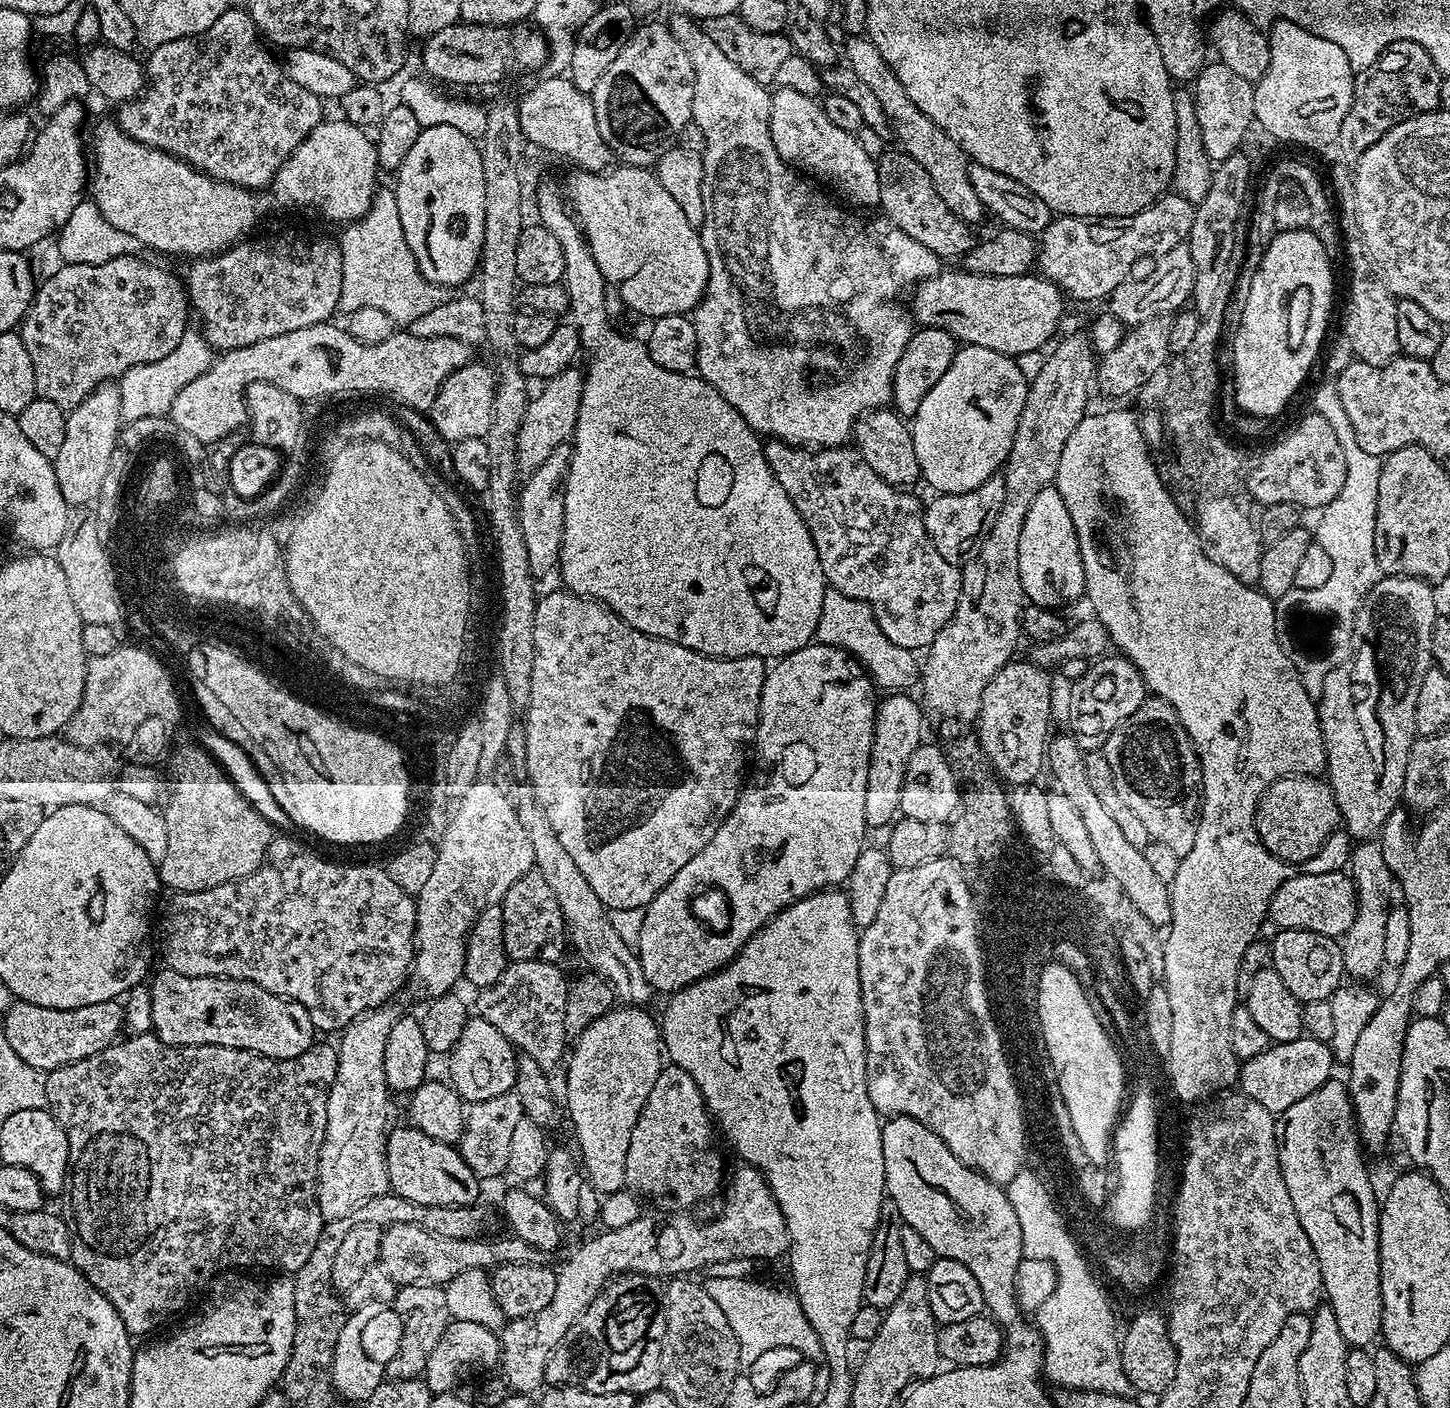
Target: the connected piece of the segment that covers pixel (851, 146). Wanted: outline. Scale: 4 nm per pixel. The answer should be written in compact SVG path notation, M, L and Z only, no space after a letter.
M776 88L771 93L771 98L770 134L774 150L778 150L778 154L787 164L817 181L825 180L820 182L829 189L837 188L849 205L859 206L864 210L871 209L868 208L871 204L879 205L880 183L876 160L866 154L866 150L862 150L853 133L834 126L834 122L826 118L823 107L813 97L798 90Z

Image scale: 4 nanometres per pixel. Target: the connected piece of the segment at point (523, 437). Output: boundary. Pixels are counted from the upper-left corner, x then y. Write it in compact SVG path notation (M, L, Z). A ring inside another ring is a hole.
M573 366L543 381L540 393L533 395L525 406L520 429L517 432L517 466L521 473L533 472L550 456L558 445L571 441L576 431L576 419L582 402L584 372Z

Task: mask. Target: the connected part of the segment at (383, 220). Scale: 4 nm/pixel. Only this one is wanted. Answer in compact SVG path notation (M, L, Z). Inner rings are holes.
M381 187L373 195L372 205L359 220L347 225L344 237L338 243L342 254L342 294L340 308L351 314L362 306L378 306L396 320L397 325L411 325L414 318L422 318L426 310L432 310L446 299L441 285L432 284L424 275L406 246L406 234L402 234L402 222L398 218L396 193L391 187Z

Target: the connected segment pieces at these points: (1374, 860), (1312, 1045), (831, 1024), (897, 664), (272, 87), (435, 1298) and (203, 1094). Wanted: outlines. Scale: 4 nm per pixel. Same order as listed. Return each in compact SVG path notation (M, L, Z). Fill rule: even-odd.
M1379 839L1359 841L1353 847L1349 856L1348 873L1355 883L1356 912L1354 922L1341 939L1344 968L1347 975L1366 980L1362 978L1374 977L1384 966L1384 928L1392 907L1389 894L1391 888L1394 888L1394 873L1386 864Z
M1301 1034L1294 1042L1269 1043L1262 1054L1254 1054L1254 1058L1243 1061L1238 1077L1239 1091L1254 1098L1258 1106L1266 1106L1266 1110L1279 1114L1290 1110L1294 1102L1302 1102L1306 1094L1314 1094L1314 1090L1333 1079L1334 1059L1329 1045L1323 1039L1315 1040L1308 1035Z
M825 890L825 891L822 891L822 892L815 892L815 893L814 893L814 894L813 894L813 895L812 895L812 896L807 896L807 897L806 897L806 898L802 898L802 899L801 899L801 900L799 900L799 901L798 901L798 902L794 902L794 903L793 903L793 904L792 904L792 905L791 905L791 906L790 906L790 907L789 907L789 908L784 908L784 909L782 909L782 910L781 910L781 911L780 911L780 912L779 912L779 913L778 913L778 914L777 914L777 915L776 915L776 916L775 916L775 918L774 918L774 919L773 919L773 920L772 920L772 921L770 921L770 923L768 923L768 924L765 924L765 925L764 925L764 927L763 927L763 928L760 928L760 929L758 929L758 930L757 930L757 931L756 931L756 933L754 933L754 934L753 934L753 936L751 936L751 937L750 937L750 938L749 938L749 939L748 939L748 941L747 941L747 942L746 942L746 946L745 946L745 947L744 947L744 948L743 948L743 949L742 949L742 950L741 950L741 951L740 951L740 952L739 952L739 953L738 953L738 955L737 955L737 956L736 956L736 957L734 957L734 959L732 959L732 960L731 960L731 962L730 962L730 963L729 963L729 964L728 964L728 965L726 965L726 966L725 966L725 967L724 967L724 968L721 968L721 969L720 969L720 971L719 971L719 972L714 972L714 973L712 973L712 975L711 975L711 976L707 976L707 977L706 977L706 978L702 978L702 979L701 979L701 980L699 980L699 981L698 981L698 982L694 982L694 983L693 983L693 984L687 984L687 986L686 986L686 987L685 987L685 988L680 988L680 989L679 989L679 990L678 990L678 991L677 991L677 992L674 992L674 993L671 993L671 995L669 995L669 996L668 996L668 997L667 997L667 1000L668 1000L668 1005L666 1005L666 1006L665 1006L665 1008L664 1008L664 1020L663 1020L663 1016L662 1016L662 1048L663 1048L663 1051L664 1051L664 1052L665 1052L665 1053L666 1053L666 1056L667 1056L667 1059L668 1059L668 1060L669 1060L669 1061L671 1061L671 1063L674 1063L674 1064L677 1064L677 1066L678 1066L678 1067L680 1067L680 1068L681 1068L681 1069L682 1069L682 1070L686 1070L686 1071L687 1071L687 1072L688 1072L688 1073L689 1073L689 1074L690 1074L690 1078L694 1078L694 1082L695 1082L695 1083L696 1083L696 1084L697 1084L697 1085L698 1085L698 1087L700 1087L700 1092L701 1092L701 1093L703 1093L703 1095L704 1095L704 1101L705 1101L705 1103L706 1103L706 1107L707 1107L707 1109L708 1109L708 1111L709 1111L709 1113L711 1113L711 1115L712 1115L712 1116L713 1116L713 1117L714 1117L714 1120L715 1120L715 1123L716 1123L716 1124L717 1124L717 1125L718 1125L718 1128L719 1128L719 1131L720 1131L720 1132L721 1132L721 1133L722 1133L722 1136L723 1136L723 1132L722 1132L722 1131L724 1131L724 1136L725 1136L725 1138L726 1138L726 1139L728 1139L728 1144L729 1144L729 1146L730 1146L730 1147L732 1147L732 1148L733 1148L733 1150L734 1150L734 1151L736 1151L736 1152L737 1152L737 1154L738 1154L738 1155L740 1155L740 1156L741 1156L741 1158L742 1158L742 1159L744 1159L744 1160L741 1160L741 1161L743 1161L743 1163L744 1163L744 1164L745 1164L745 1165L748 1165L748 1166L751 1166L751 1167L754 1167L754 1168L756 1168L756 1169L758 1169L758 1171L760 1171L760 1172L763 1172L763 1174L764 1174L764 1177L766 1177L766 1178L767 1178L767 1179L768 1179L768 1185L769 1185L769 1186L770 1186L770 1190L771 1190L771 1191L772 1191L772 1193L773 1193L773 1194L774 1194L774 1198L775 1198L775 1199L776 1199L776 1201L777 1201L777 1202L778 1202L778 1206L779 1206L779 1207L780 1207L780 1209L781 1209L781 1210L782 1210L782 1214L783 1214L783 1215L784 1215L784 1217L785 1217L785 1218L786 1218L786 1222L787 1222L787 1223L788 1223L788 1238L789 1238L789 1241L790 1241L790 1257L791 1257L791 1256L792 1256L792 1280L793 1280L793 1282L794 1282L794 1283L796 1283L796 1288L795 1288L795 1287L794 1287L794 1295L795 1295L795 1296L796 1296L796 1297L797 1297L797 1298L798 1298L798 1299L800 1299L800 1305L801 1305L801 1306L802 1306L802 1310L803 1310L803 1311L804 1311L804 1313L805 1313L805 1314L806 1314L806 1318L807 1318L807 1319L808 1319L808 1321L809 1321L809 1322L810 1322L810 1326L814 1326L814 1330L815 1330L815 1331L816 1331L816 1332L817 1332L817 1333L818 1333L818 1334L819 1334L819 1335L820 1335L820 1345L821 1345L821 1346L822 1346L822 1350L823 1350L823 1351L824 1351L824 1354L823 1354L823 1359L824 1359L824 1360L825 1360L825 1361L827 1361L827 1360L828 1360L828 1367L827 1367L827 1371L828 1371L828 1372L829 1372L829 1373L830 1373L830 1374L840 1374L840 1372L849 1372L849 1371L850 1371L850 1362L848 1362L848 1360L847 1360L847 1356L848 1356L848 1344L849 1344L849 1345L850 1345L850 1337L849 1337L849 1332L850 1332L850 1330L851 1330L851 1320L852 1320L852 1319L853 1319L853 1318L854 1318L854 1316L855 1316L855 1315L856 1315L856 1313L857 1313L857 1312L858 1312L858 1310L859 1310L859 1308L860 1308L860 1306L861 1306L861 1305L862 1305L862 1301L863 1301L863 1299L864 1299L864 1279L865 1279L865 1278L866 1278L866 1262L867 1262L867 1261L868 1261L868 1251L869 1251L869 1250L870 1250L870 1246L871 1246L871 1245L872 1245L872 1239L873 1239L873 1238L874 1238L874 1234L875 1234L875 1233L876 1233L876 1227L877 1227L877 1226L878 1226L878 1222L879 1222L879 1221L880 1221L880 1207L881 1207L881 1206L882 1206L882 1202L883 1202L883 1201L884 1201L884 1200L885 1200L885 1198L886 1198L886 1189L885 1189L885 1186L884 1186L884 1155L883 1155L883 1154L882 1154L882 1134L881 1134L881 1133L880 1133L880 1130L881 1130L881 1127L882 1127L882 1117L881 1117L881 1115L880 1115L880 1113L879 1113L879 1112L877 1112L877 1110L876 1110L876 1107L875 1107L875 1106L874 1106L874 1102L870 1102L870 1094L869 1094L869 1093L868 1093L868 1079L867 1079L867 1078L866 1078L866 1070L867 1070L867 1069L868 1069L868 1055L867 1055L867 1054L866 1054L866 1038L865 1038L865 1037L864 1037L864 1003L863 1003L863 1002L862 1002L862 990L861 990L861 989L860 989L860 971L859 971L859 970L858 970L858 954L859 954L859 953L860 953L860 932L859 932L859 931L858 931L858 929L857 929L857 926L856 926L856 922L855 922L855 920L854 920L854 918L853 918L853 917L852 917L852 910L851 910L851 908L850 908L850 902L849 902L849 901L848 901L848 894L847 894L847 891L844 891L844 890Z
M830 588L823 596L822 613L819 615L819 624L816 627L817 641L824 644L833 644L836 647L847 649L867 668L900 668L906 670L917 660L915 653L906 647L897 646L882 633L874 618L872 607L868 603L854 599L840 591Z
M230 6L220 15L218 22L214 22L214 26L210 26L210 30L206 30L197 36L187 36L184 40L166 42L162 46L151 49L147 53L146 87L144 91L133 100L123 101L119 105L120 117L118 117L118 123L120 129L130 138L134 138L151 148L158 148L163 152L169 152L171 156L184 160L192 165L192 167L205 172L208 176L213 176L215 180L225 180L231 184L237 184L239 188L247 188L249 190L264 188L267 184L269 187L275 181L276 171L290 158L292 151L322 123L326 113L324 113L323 106L325 107L325 105L322 103L321 97L310 94L310 90L304 90L298 82L294 82L288 77L285 65L281 61L279 64L268 53L267 46L269 47L269 45L263 39L260 39L261 41L256 40L256 36L258 37L258 29L256 23L252 21L252 15L243 7L236 8L236 6Z
M405 1284L397 1287L394 1307L404 1322L404 1329L402 1342L398 1342L398 1354L394 1354L388 1363L387 1379L414 1380L423 1377L426 1362L430 1362L430 1354L434 1354L438 1338L442 1338L450 1323L444 1288L439 1284Z
M155 1034L128 1036L117 1039L116 1043L98 1054L90 1054L90 1058L70 1062L45 1075L46 1107L68 1139L70 1183L66 1188L66 1197L72 1213L67 1213L66 1219L72 1229L70 1262L107 1298L110 1306L118 1310L118 1318L122 1318L129 1336L139 1338L154 1331L167 1316L182 1311L188 1299L203 1284L211 1285L218 1273L276 1268L272 1270L280 1274L294 1274L306 1263L306 1258L310 1258L314 1242L318 1242L318 1234L326 1223L316 1201L316 1179L322 1142L326 1138L328 1091L334 1082L334 1074L338 1074L337 1045L320 1043L311 1044L305 1052L298 1054L298 1058L275 1060L230 1046L177 1046L162 1042Z

